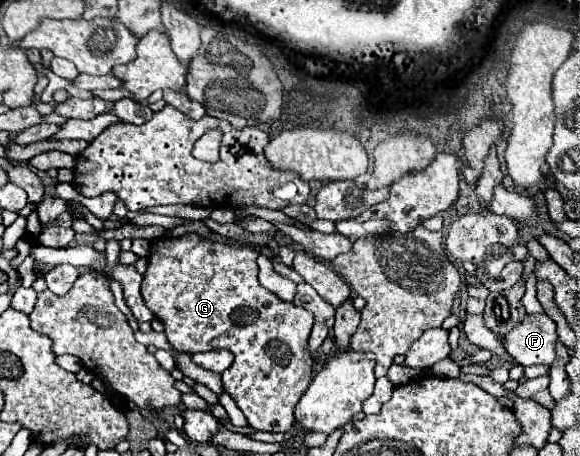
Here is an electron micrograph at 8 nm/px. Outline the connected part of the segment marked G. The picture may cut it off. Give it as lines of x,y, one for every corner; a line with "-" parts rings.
199,235
167,237
153,243
147,271
143,275
141,295
145,305
165,325
169,343
183,353
197,353
207,349
227,349
235,355
229,369
223,371
223,389
233,397
245,413
251,427
257,431
283,433
295,423
293,409
301,399
313,377
313,359
307,351
307,339
313,327
313,315
293,303
283,303
277,295
259,285
255,263
257,251
249,247
235,247
203,239

